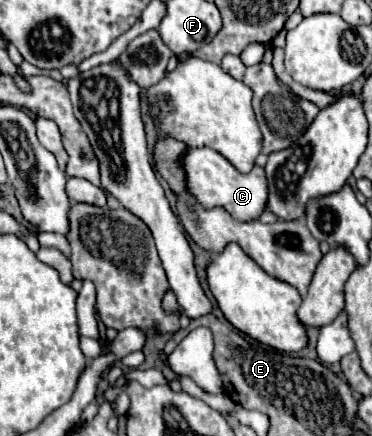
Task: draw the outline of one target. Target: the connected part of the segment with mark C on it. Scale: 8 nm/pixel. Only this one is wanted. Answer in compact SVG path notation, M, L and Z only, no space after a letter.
M186 148L186 152L180 158L182 170L186 174L186 192L196 198L196 202L210 210L210 208L224 208L232 218L240 222L256 220L262 210L266 208L266 198L268 198L268 186L266 186L266 176L264 168L254 166L252 172L242 174L238 172L222 154L218 154L212 148Z

